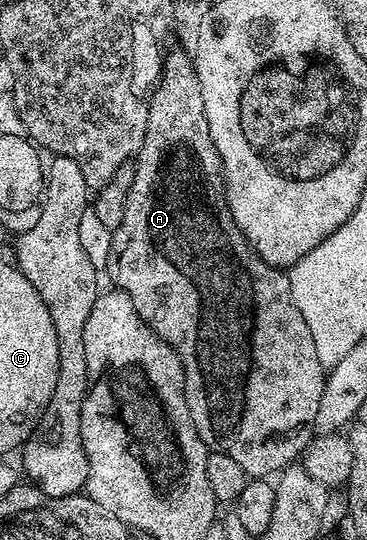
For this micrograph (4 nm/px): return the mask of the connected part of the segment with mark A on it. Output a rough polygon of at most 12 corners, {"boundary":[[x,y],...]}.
{"boundary":[[192,56],[149,98],[107,275],[253,479],[327,376],[229,210]]}

